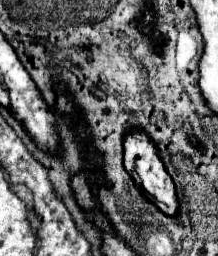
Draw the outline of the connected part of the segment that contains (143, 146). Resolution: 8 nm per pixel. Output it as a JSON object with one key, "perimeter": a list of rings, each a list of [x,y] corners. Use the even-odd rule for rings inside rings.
{"perimeter":[[[138,128],[126,130],[126,134],[124,134],[124,168],[134,178],[138,188],[146,188],[146,198],[152,200],[164,214],[174,216],[178,212],[178,198],[176,198],[174,182],[164,168],[158,148],[154,146],[154,142],[150,142],[150,138],[144,130],[138,130]]]}

